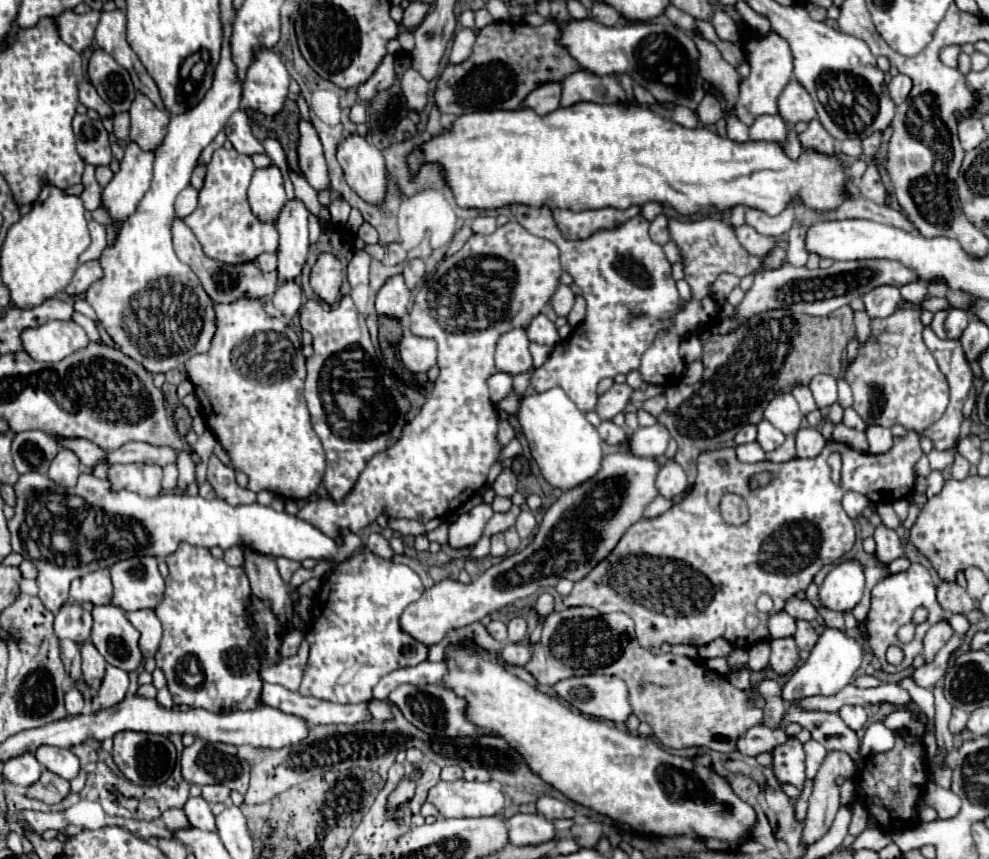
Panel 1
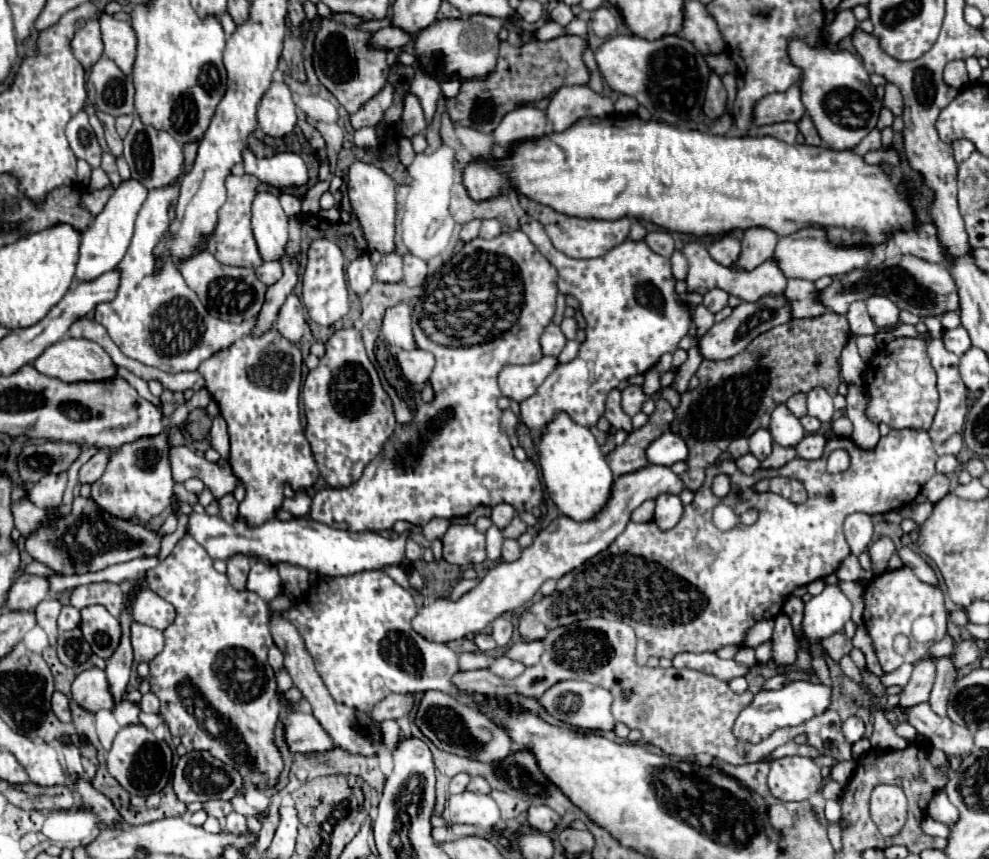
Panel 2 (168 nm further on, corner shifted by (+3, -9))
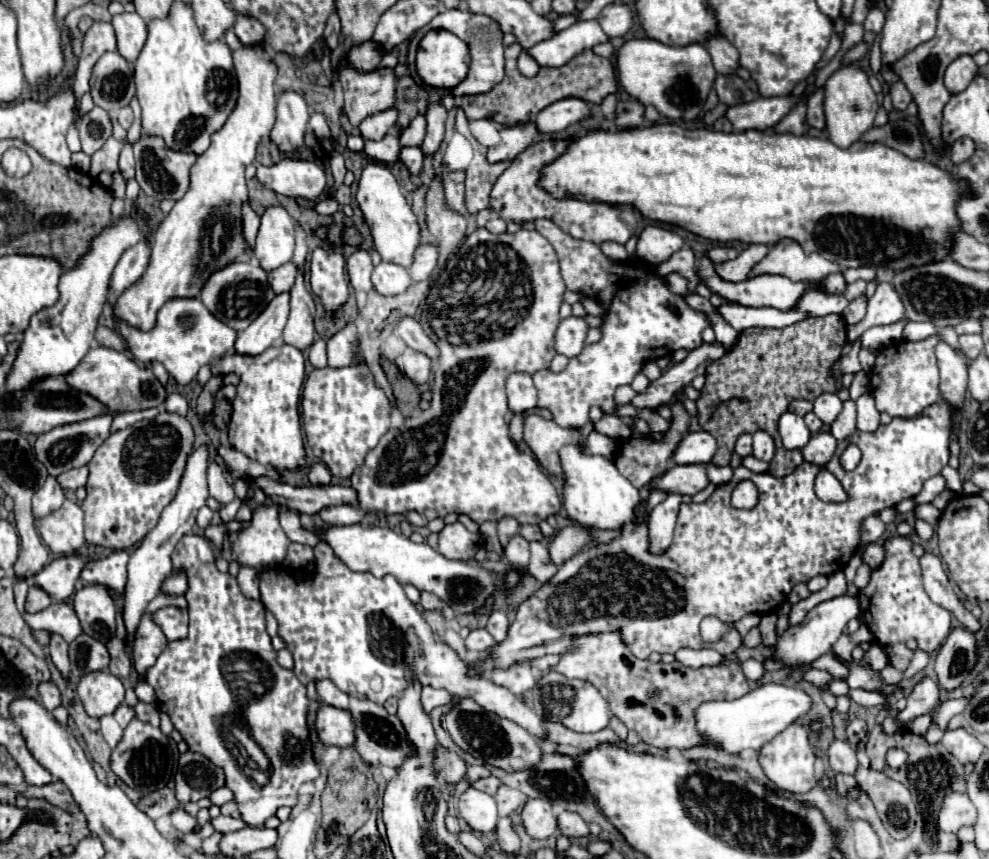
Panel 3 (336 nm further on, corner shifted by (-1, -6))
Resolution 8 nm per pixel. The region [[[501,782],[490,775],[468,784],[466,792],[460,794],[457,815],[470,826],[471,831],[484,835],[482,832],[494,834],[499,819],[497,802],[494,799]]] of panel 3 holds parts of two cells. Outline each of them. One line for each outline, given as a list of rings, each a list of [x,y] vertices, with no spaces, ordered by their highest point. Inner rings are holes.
[[[490,775],[487,778],[481,778],[481,780],[476,780],[476,782],[471,783],[476,790],[481,790],[490,795],[495,795],[498,787],[500,787],[501,782],[498,778]]]
[[[472,785],[466,786],[468,790],[460,794],[457,815],[462,817],[470,826],[471,831],[484,835],[482,832],[494,834],[499,819],[497,802],[494,795],[476,790]]]

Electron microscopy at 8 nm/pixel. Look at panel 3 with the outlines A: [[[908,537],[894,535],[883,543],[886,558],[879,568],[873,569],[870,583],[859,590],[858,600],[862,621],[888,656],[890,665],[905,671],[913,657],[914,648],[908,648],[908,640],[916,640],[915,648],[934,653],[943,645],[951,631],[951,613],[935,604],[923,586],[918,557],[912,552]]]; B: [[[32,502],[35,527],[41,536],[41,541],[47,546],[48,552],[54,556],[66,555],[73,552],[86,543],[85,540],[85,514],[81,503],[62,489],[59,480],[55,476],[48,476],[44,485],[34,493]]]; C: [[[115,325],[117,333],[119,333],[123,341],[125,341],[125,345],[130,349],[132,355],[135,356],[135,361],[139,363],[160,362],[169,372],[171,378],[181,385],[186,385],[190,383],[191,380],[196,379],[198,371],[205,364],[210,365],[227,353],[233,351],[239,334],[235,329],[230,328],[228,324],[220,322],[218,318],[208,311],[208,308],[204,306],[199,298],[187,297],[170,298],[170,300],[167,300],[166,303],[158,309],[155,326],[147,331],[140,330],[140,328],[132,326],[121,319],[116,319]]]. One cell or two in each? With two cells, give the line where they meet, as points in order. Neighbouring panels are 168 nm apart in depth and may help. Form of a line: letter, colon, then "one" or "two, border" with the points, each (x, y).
A: one
B: two, border (68, 495), (58, 507), (35, 519)
C: one

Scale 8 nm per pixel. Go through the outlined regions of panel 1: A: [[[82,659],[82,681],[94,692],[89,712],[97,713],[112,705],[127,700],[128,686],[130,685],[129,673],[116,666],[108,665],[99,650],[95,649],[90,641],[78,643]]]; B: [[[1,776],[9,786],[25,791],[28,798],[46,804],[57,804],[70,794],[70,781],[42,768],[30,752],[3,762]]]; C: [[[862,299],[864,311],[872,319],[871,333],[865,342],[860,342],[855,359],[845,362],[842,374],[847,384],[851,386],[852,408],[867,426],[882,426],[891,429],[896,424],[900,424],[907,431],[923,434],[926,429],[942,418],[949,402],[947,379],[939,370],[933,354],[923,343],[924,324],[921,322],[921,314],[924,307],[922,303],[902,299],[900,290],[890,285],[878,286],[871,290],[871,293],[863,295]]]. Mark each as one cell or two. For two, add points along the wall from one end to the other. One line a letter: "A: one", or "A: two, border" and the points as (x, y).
A: two, border (108, 665), (105, 668), (101, 683), (95, 692)
B: two, border (43, 768), (38, 779), (23, 790)
C: two, border (902, 299), (892, 313), (885, 317), (874, 317), (872, 319)

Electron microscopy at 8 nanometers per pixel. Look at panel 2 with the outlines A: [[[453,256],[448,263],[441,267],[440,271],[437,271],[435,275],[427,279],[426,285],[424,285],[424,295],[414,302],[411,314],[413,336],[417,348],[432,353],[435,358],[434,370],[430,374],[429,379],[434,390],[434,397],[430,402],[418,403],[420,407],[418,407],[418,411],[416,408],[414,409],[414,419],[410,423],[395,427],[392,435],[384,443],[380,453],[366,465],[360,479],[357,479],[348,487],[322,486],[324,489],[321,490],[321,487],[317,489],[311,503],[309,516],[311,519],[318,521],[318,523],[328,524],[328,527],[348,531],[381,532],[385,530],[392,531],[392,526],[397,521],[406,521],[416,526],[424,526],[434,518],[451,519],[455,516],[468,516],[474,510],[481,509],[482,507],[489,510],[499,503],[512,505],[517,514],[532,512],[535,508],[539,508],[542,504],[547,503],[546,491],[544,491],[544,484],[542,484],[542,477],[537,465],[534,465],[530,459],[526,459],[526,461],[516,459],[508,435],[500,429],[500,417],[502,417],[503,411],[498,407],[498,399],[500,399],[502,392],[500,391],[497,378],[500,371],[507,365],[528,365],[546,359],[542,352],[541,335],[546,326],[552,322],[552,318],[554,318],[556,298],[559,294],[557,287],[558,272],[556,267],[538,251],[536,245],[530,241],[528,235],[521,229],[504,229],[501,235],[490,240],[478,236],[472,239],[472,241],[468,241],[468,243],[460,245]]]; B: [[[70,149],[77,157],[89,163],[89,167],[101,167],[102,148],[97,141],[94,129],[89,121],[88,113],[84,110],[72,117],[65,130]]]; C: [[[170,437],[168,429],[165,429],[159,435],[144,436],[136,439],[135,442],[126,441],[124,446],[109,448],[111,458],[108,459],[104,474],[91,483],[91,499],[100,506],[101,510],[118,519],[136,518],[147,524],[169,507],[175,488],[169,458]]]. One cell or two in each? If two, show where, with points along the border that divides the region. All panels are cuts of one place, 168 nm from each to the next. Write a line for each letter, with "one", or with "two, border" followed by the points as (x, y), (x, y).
A: one
B: one
C: one

